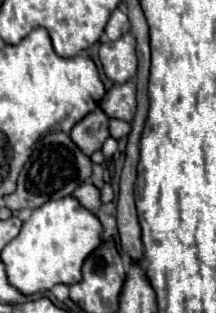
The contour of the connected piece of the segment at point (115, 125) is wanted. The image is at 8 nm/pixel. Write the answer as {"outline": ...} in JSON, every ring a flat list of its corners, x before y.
{"outline":[[111,118,109,120,109,134,113,136,113,138,123,138,123,136,127,136,131,132,131,126,125,122,125,120,117,120,117,118]]}

